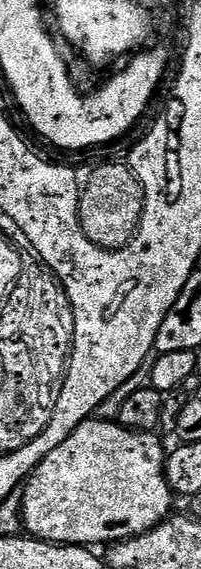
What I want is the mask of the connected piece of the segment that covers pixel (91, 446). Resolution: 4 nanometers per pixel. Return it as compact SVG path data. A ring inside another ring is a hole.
M84 420L68 436L65 444L57 444L57 448L53 448L53 452L41 460L39 467L29 475L22 487L22 525L30 537L40 542L84 548L106 547L149 532L172 513L173 491L167 482L165 449L155 439L156 435L127 430L115 420L91 421L95 420Z

